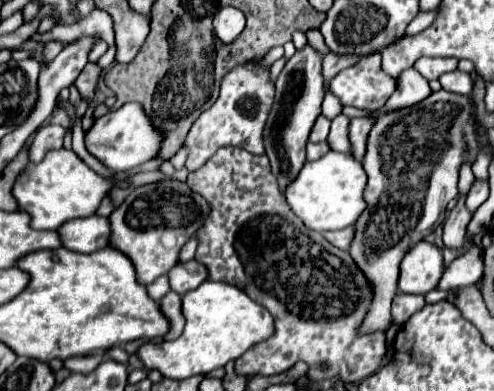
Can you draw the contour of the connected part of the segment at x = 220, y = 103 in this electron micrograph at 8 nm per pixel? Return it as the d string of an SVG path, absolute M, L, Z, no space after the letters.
M251 59L233 67L221 81L221 91L217 101L199 115L191 125L183 147L189 149L185 169L197 171L219 147L237 145L249 153L263 155L263 129L275 101L275 83L269 77L269 67L261 67L261 59Z

